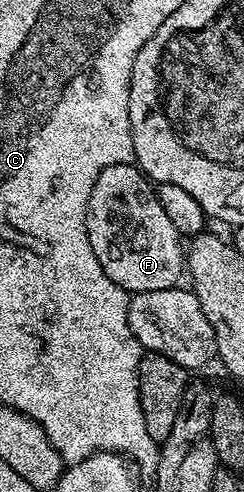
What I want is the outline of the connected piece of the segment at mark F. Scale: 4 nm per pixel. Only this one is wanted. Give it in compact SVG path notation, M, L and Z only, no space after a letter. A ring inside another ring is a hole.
M133 163L111 165L111 169L103 169L103 173L99 173L99 181L95 181L95 189L91 189L91 201L87 205L87 237L91 241L91 249L95 249L95 257L99 257L99 265L107 273L107 277L111 277L111 281L115 281L115 285L119 285L127 292L136 293L139 291L154 291L155 289L171 289L182 282L181 275L183 279L183 268L187 263L186 256L183 254L183 236L177 232L175 225L171 225L163 205L159 205L159 197L154 184L150 182L145 172Z

